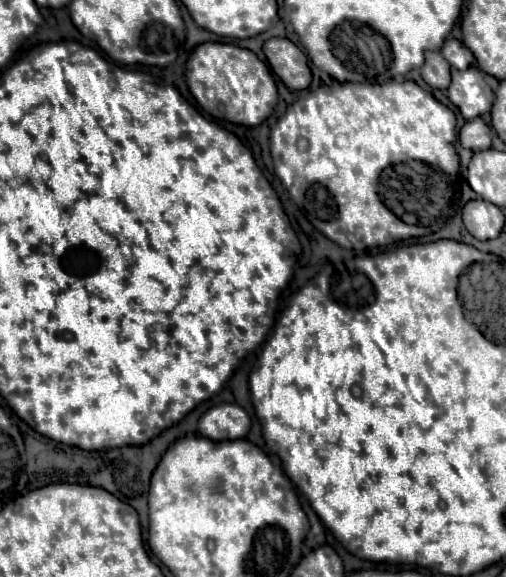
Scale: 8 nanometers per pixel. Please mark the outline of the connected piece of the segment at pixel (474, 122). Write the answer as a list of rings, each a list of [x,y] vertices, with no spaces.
[[[482,117],[466,121],[466,125],[460,129],[460,143],[466,149],[482,151],[490,147],[490,127],[482,121]]]

